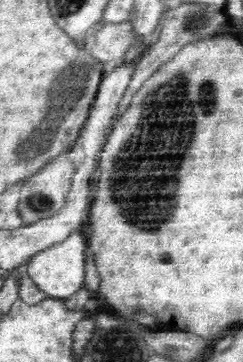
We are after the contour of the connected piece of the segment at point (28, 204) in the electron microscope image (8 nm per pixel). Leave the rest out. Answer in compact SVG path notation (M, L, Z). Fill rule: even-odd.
M59 156L25 180L18 200L18 211L25 225L52 217L65 206L75 170L67 156Z

